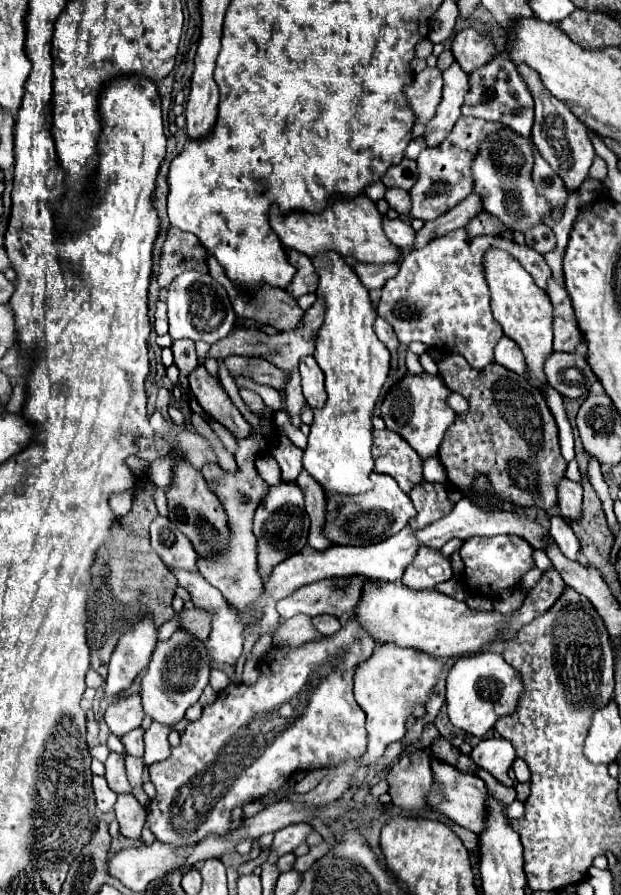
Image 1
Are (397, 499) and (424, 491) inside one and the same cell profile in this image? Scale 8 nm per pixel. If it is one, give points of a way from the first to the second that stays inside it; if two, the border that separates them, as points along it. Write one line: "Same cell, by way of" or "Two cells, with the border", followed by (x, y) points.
Two cells, with the border (408, 493), (409, 498), (411, 498), (411, 500), (413, 501), (416, 510), (416, 516), (413, 519), (410, 519), (408, 525)

